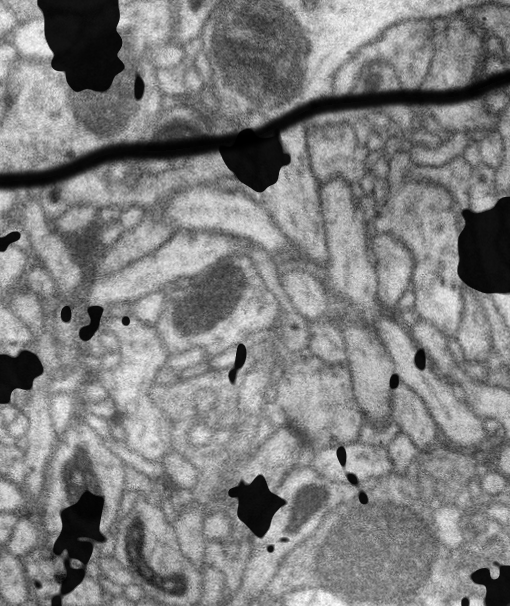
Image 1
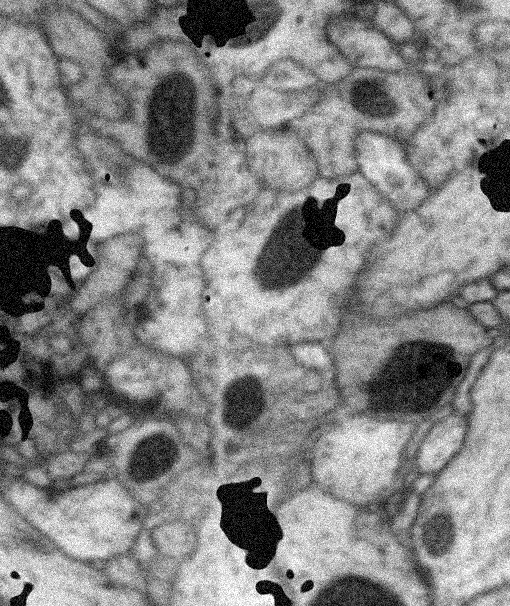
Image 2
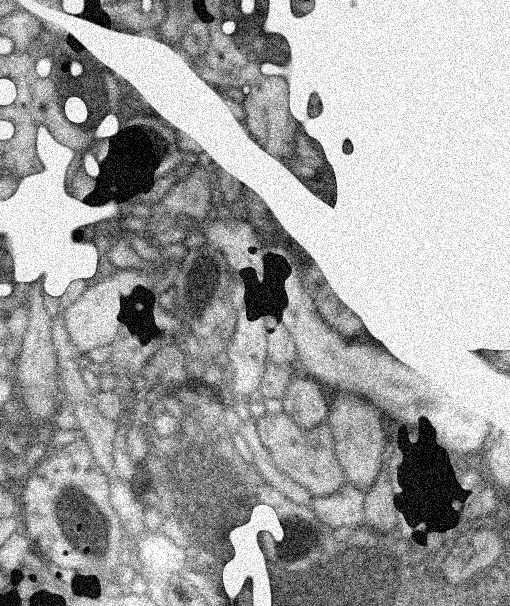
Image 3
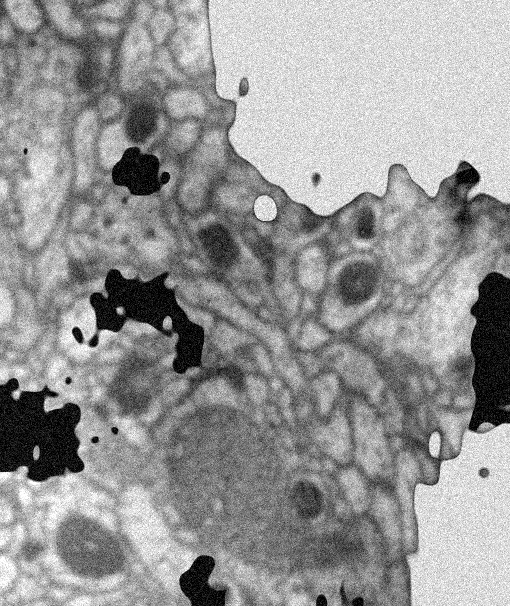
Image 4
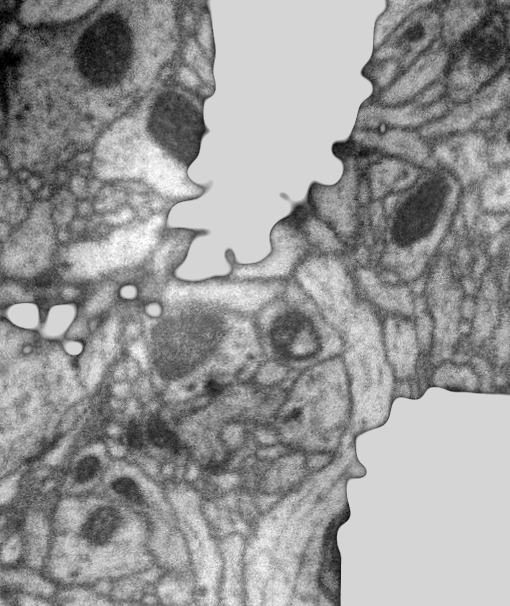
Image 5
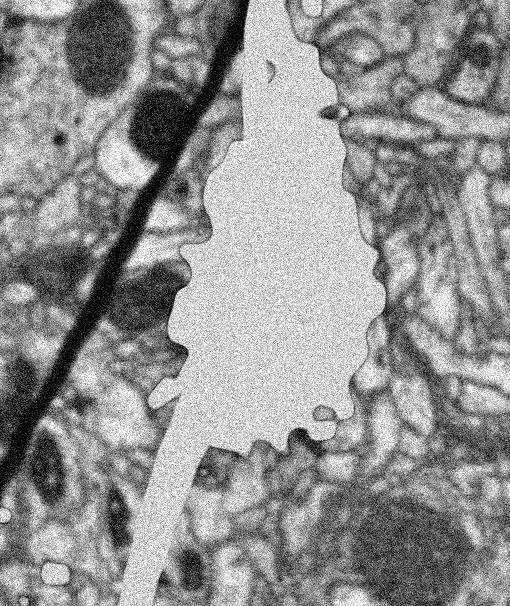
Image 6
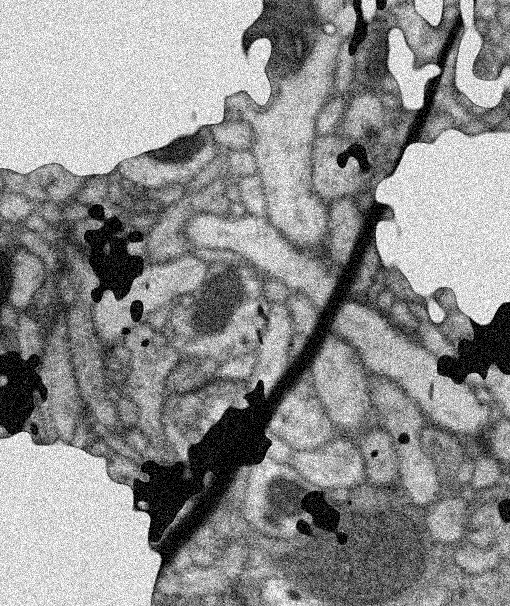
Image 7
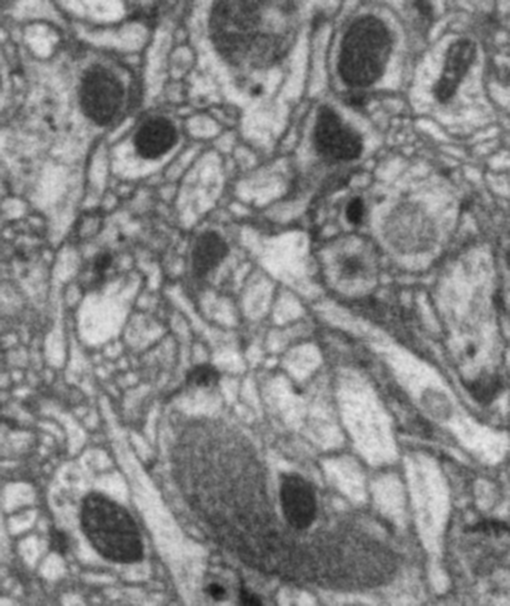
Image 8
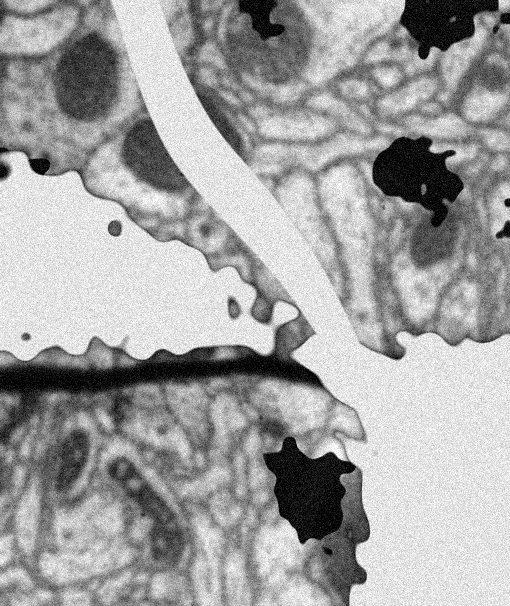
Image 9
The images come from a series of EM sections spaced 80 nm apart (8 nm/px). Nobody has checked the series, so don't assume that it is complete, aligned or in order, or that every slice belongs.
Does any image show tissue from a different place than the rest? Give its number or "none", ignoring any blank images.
2

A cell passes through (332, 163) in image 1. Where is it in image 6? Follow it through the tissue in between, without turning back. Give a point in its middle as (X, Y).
(361, 161)

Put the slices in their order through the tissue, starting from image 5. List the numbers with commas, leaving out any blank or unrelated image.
5, 9, 6, 1, 7, 3, 8, 4

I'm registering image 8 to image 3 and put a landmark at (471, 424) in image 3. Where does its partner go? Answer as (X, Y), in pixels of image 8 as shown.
(487, 442)

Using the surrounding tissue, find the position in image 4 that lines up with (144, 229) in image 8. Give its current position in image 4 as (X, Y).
(138, 224)

